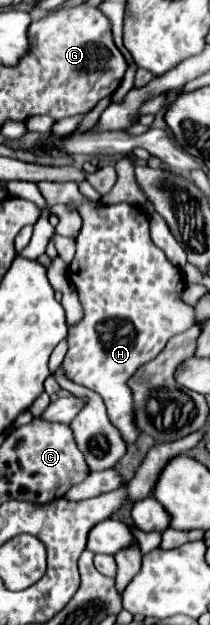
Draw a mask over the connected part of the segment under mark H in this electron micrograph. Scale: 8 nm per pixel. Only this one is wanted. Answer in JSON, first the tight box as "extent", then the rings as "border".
{"extent":[38,182,192,442],"border":[[[38,182],[38,186],[50,206],[70,202],[82,216],[82,228],[76,237],[76,254],[68,268],[68,278],[78,292],[84,316],[68,328],[68,352],[62,362],[64,374],[72,382],[98,392],[106,404],[112,424],[118,426],[122,438],[126,442],[134,442],[138,432],[132,418],[132,394],[128,392],[126,382],[144,362],[156,358],[172,336],[192,326],[192,306],[184,306],[184,302],[180,302],[180,292],[184,290],[182,272],[178,266],[170,264],[166,254],[150,240],[148,216],[140,208],[130,204],[106,206],[92,202],[80,192],[78,182]]]}

